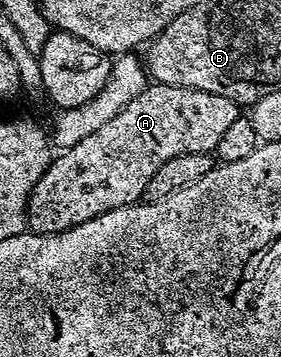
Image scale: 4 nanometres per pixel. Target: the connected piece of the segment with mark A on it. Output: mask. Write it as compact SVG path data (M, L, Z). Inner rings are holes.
M152 82L101 129L52 158L27 198L28 228L37 235L62 233L101 213L140 202L149 177L165 161L181 157L181 153L214 152L221 133L240 117L240 104L229 97Z

